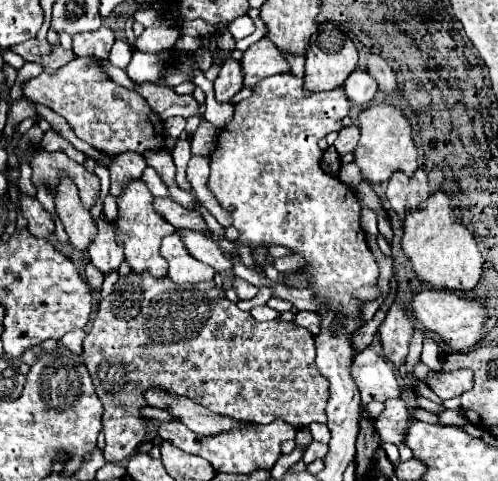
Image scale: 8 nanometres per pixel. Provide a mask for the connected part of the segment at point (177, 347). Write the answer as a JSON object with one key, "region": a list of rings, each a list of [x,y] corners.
{"region":[[[130,272],[118,278],[112,294],[100,302],[92,330],[84,338],[84,364],[90,368],[96,394],[104,406],[104,458],[114,464],[122,462],[132,456],[144,440],[144,420],[138,410],[146,406],[142,392],[150,388],[150,384],[184,394],[216,414],[242,422],[268,424],[280,418],[288,424],[296,424],[296,428],[306,428],[312,422],[326,424],[324,406],[328,380],[316,370],[314,356],[314,336],[306,332],[306,328],[294,328],[282,320],[258,322],[248,312],[238,310],[228,298],[216,298],[214,292],[206,292],[198,284],[178,286],[170,282],[170,278],[154,280],[152,276]]]}

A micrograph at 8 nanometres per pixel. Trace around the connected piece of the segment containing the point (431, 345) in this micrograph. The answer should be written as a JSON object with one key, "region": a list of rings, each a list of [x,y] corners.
{"region":[[[424,338],[424,350],[422,350],[422,362],[430,370],[440,370],[440,346],[436,344],[434,338]]]}

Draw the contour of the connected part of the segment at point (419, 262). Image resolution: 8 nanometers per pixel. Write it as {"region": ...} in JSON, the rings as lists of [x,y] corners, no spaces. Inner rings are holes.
{"region":[[[436,192],[428,202],[420,206],[418,212],[408,214],[404,220],[402,250],[412,262],[416,276],[440,290],[452,292],[472,292],[480,280],[482,256],[474,242],[474,236],[460,224],[452,214],[452,202],[442,192]]]}

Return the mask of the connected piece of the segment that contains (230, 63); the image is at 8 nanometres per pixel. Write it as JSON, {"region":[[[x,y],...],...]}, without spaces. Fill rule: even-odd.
{"region":[[[226,59],[218,78],[214,80],[214,92],[218,102],[230,102],[236,92],[242,88],[242,70],[236,60]]]}

